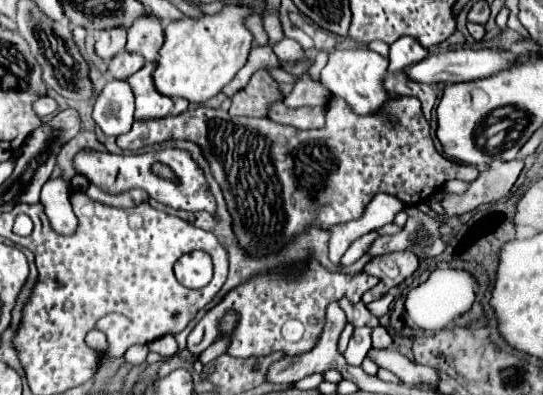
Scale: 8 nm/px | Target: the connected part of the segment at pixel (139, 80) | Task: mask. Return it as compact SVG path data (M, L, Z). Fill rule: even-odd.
M145 63L143 69L139 69L133 77L127 79L135 95L135 119L137 121L167 117L173 107L173 101L169 97L163 97L155 91L153 81L151 81L153 69L155 69L155 63Z

